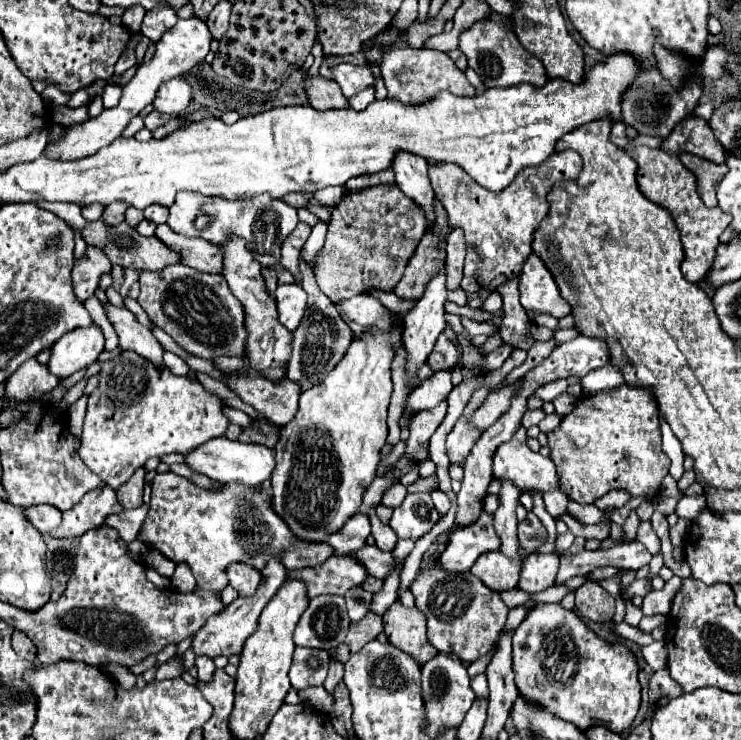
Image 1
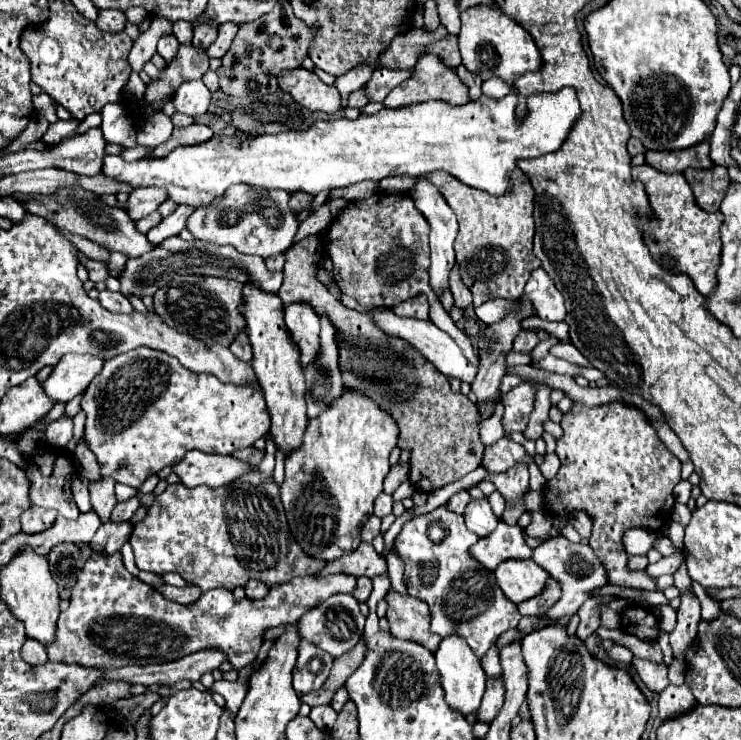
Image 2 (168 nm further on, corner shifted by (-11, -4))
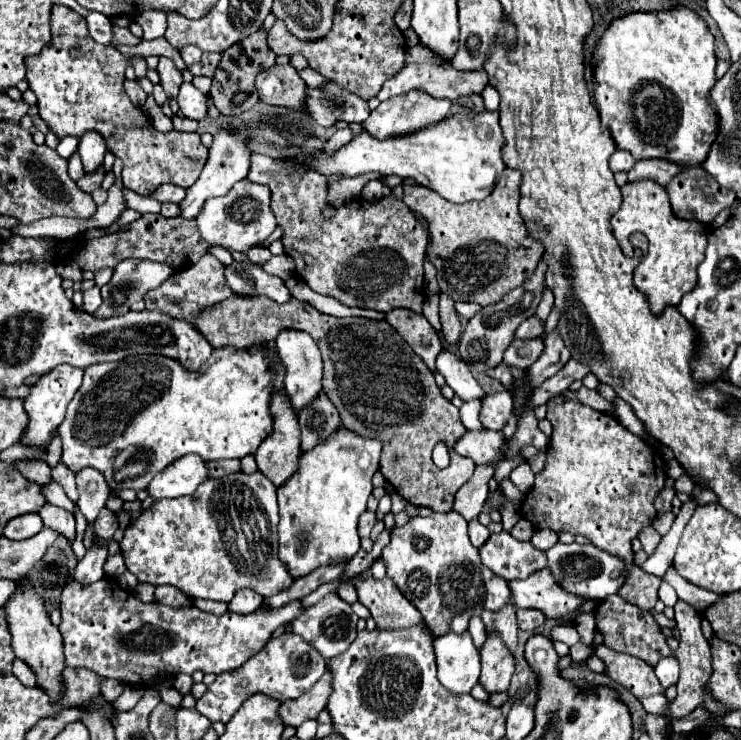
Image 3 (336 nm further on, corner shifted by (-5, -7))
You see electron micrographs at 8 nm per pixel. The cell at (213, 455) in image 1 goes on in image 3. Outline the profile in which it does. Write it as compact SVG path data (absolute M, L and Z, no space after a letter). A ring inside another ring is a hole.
M188 454L182 456L182 460L170 464L170 468L164 468L158 476L154 476L146 490L152 500L180 498L190 496L204 480L208 480L204 460L194 454Z

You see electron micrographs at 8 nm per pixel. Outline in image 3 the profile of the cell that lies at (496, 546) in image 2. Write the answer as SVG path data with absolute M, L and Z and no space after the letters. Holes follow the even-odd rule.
M506 530L492 534L480 548L480 558L486 568L504 580L526 578L546 568L546 554L530 542L514 540Z

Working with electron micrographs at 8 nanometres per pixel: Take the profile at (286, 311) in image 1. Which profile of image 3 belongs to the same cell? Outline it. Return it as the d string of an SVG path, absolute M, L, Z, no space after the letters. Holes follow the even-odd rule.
M296 330L280 332L280 336L276 338L276 350L282 362L286 364L286 396L290 398L290 404L298 414L322 390L322 356L318 352L316 342L306 332L296 332Z

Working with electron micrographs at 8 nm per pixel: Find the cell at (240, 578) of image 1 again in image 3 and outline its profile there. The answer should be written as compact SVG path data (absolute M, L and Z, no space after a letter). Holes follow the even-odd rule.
M238 590L236 596L232 598L232 602L228 604L230 612L238 612L238 614L248 614L248 612L256 612L262 606L262 596L256 594L254 590Z

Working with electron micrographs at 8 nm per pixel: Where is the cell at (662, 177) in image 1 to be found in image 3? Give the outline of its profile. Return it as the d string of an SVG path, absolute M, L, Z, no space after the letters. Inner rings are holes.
M640 180L622 188L622 206L612 216L612 232L622 250L628 250L628 236L642 232L648 238L648 254L634 268L634 286L646 296L652 314L660 314L668 306L678 306L680 298L696 284L696 268L704 260L706 226L696 220L680 220L674 216L668 194L652 180Z

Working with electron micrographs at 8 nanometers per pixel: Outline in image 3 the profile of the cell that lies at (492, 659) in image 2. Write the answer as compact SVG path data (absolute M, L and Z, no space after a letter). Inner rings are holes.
M474 616L474 618L470 618L470 628L468 628L468 632L470 632L470 636L472 636L472 640L474 640L476 648L482 648L482 644L484 644L484 632L486 632L486 628L484 628L484 622L480 620L480 616Z

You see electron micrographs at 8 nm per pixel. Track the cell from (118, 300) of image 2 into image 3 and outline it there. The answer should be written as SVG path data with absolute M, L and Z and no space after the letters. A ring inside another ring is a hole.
M92 286L90 290L86 290L86 292L82 292L82 296L84 296L84 308L86 308L86 312L94 312L100 304L102 304L102 296L100 296L100 288L98 286Z

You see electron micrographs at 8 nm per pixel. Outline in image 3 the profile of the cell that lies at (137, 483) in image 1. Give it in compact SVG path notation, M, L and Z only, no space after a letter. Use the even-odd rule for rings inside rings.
M108 508L100 510L100 514L98 514L96 522L94 522L94 530L96 530L96 534L98 534L104 542L110 542L112 536L114 536L114 532L118 530L118 522L116 522L114 512L110 512Z

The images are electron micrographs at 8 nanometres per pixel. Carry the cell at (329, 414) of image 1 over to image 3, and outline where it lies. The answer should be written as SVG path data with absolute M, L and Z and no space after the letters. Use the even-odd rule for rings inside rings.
M340 428L326 442L318 444L314 450L308 450L300 456L300 466L292 478L278 488L278 506L280 506L280 548L278 558L286 564L292 578L300 578L316 570L318 566L348 562L360 550L360 536L356 532L358 516L366 510L366 500L372 494L372 476L378 470L382 444L378 440L362 438L346 428Z

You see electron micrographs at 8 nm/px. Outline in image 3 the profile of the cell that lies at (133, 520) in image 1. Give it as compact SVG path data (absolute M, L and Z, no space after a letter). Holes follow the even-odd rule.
M106 542L94 544L94 546L86 552L86 556L78 562L78 566L76 566L76 570L74 570L74 580L80 582L82 586L88 586L88 584L92 584L94 580L100 580L100 578L104 576L102 566L104 566L106 558L108 558L108 546L106 546Z

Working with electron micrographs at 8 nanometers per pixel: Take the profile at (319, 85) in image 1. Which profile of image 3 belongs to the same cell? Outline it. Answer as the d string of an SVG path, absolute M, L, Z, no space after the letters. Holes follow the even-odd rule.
M290 64L262 70L256 76L256 88L260 100L266 104L286 106L294 110L300 110L304 106L306 84Z

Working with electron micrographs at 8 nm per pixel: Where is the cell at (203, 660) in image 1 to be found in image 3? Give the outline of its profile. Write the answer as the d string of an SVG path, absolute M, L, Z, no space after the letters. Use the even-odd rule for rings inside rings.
M286 632L280 638L272 638L262 652L252 656L238 670L218 674L216 680L208 686L206 694L196 702L196 708L210 722L228 724L228 720L236 714L242 702L252 694L262 692L282 704L286 700L294 700L304 692L308 692L324 672L326 672L326 660L322 658L322 654L316 652L314 646L310 646L310 642L302 640L302 636L294 632Z

